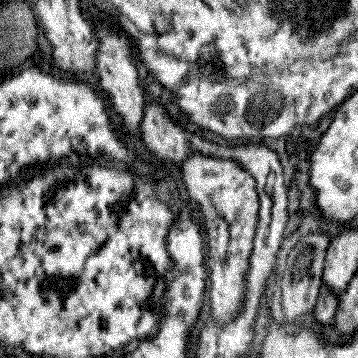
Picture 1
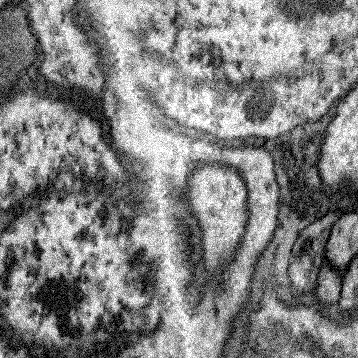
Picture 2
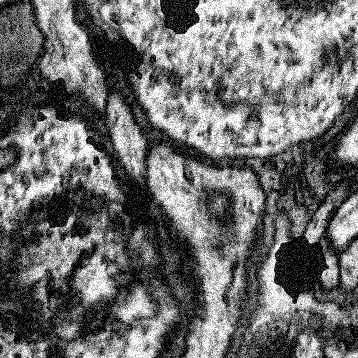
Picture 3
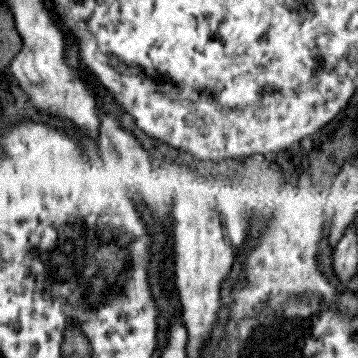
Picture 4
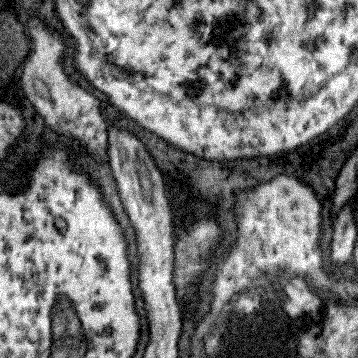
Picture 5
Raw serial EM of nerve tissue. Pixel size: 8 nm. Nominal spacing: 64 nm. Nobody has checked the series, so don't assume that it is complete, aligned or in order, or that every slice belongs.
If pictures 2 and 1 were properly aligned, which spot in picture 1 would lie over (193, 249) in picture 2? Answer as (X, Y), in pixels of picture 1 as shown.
(195, 255)

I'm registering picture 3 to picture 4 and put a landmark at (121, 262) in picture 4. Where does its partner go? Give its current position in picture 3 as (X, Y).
(106, 260)

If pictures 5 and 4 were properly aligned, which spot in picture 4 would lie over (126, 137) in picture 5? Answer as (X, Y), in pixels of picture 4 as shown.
(124, 147)

